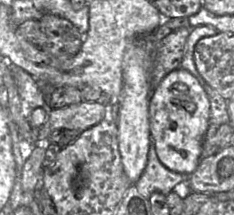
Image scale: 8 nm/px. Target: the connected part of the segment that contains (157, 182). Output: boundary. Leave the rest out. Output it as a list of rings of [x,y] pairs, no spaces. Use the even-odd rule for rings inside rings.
[[[152,139],[146,168],[135,185],[146,198],[150,198],[154,192],[168,195],[177,184],[185,181],[188,183],[188,176],[171,171],[160,162]]]

